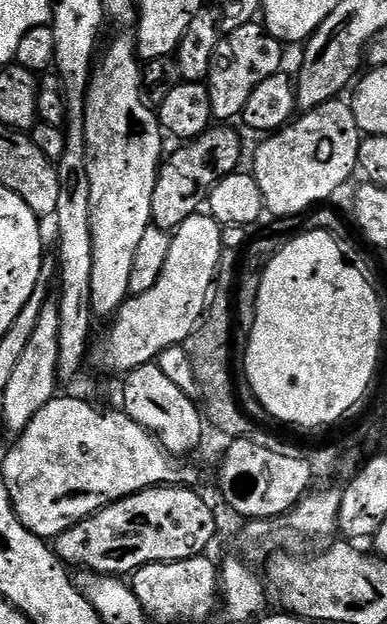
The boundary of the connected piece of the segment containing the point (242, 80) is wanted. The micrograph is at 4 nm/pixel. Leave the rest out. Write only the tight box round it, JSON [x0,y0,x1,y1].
[206,23,284,123]

